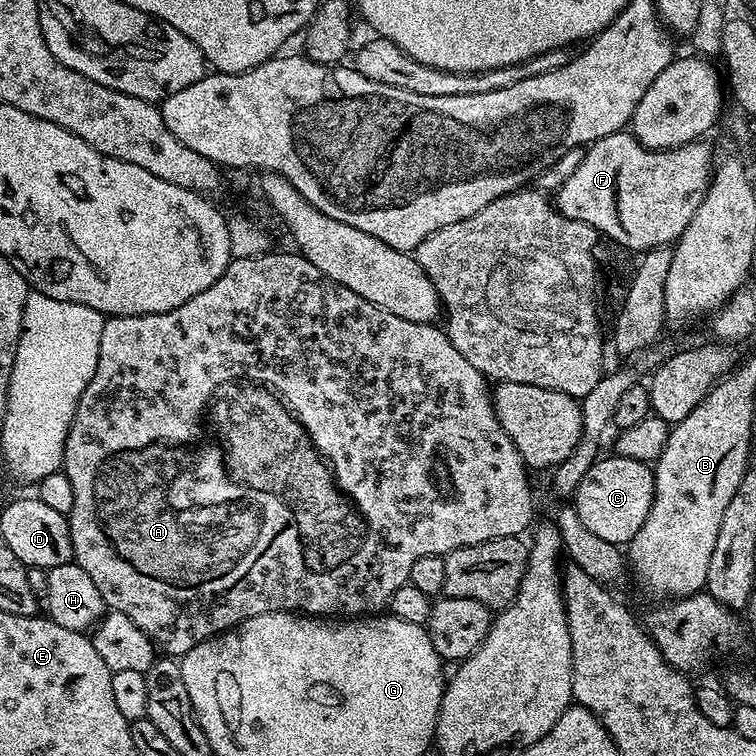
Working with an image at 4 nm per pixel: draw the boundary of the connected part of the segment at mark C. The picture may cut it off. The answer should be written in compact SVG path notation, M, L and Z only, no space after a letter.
M609 454L591 464L574 495L574 507L578 518L590 530L606 542L627 546L650 513L655 496L655 474L645 461Z

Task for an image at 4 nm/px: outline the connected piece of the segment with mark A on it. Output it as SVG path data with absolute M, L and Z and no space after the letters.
M269 250L263 256L233 258L226 266L222 278L214 282L214 286L206 286L202 294L194 294L190 302L182 302L182 306L169 312L107 317L102 326L102 346L98 346L98 366L94 370L94 378L90 378L86 390L82 390L82 398L78 402L72 425L66 434L62 470L66 478L70 478L70 486L74 488L73 506L66 513L74 563L82 566L86 574L90 574L94 586L98 586L98 594L102 594L105 605L111 611L126 614L126 618L130 618L134 626L142 629L161 653L172 658L185 656L187 652L194 650L194 646L209 640L211 636L218 636L244 620L267 612L299 612L321 618L363 618L369 614L379 613L387 609L388 599L392 597L394 590L408 583L410 566L414 566L418 558L445 557L448 553L466 546L485 544L507 536L523 537L524 531L529 527L528 532L534 524L534 521L532 522L532 484L528 481L530 472L522 454L518 452L514 442L507 436L506 430L499 424L489 377L474 370L474 366L470 366L470 362L466 362L466 358L462 358L462 354L454 350L448 333L443 327L436 324L406 322L406 318L398 318L398 314L390 314L366 302L366 298L358 298L354 290L346 290L346 286L326 278L326 274L318 270L318 266L311 264L295 250L289 250L289 252Z

